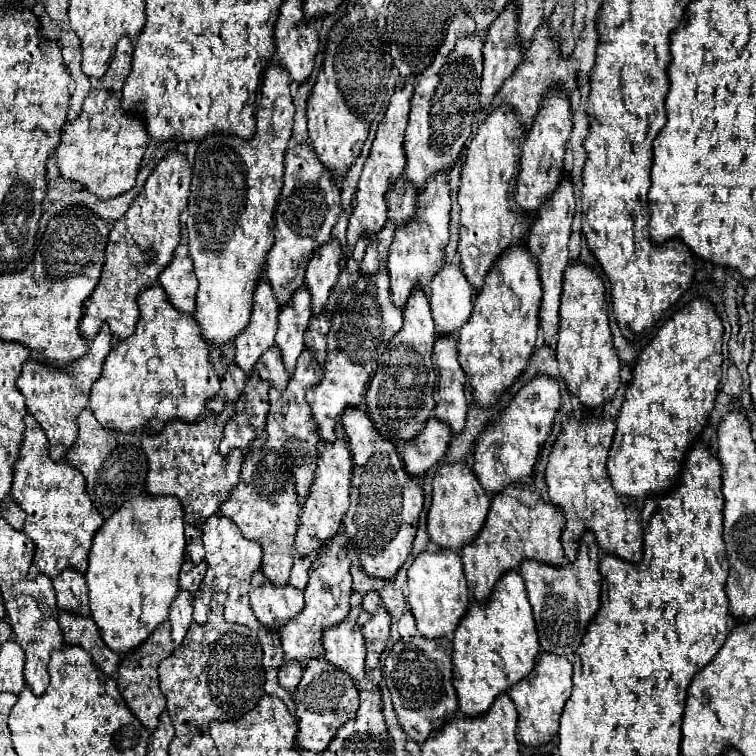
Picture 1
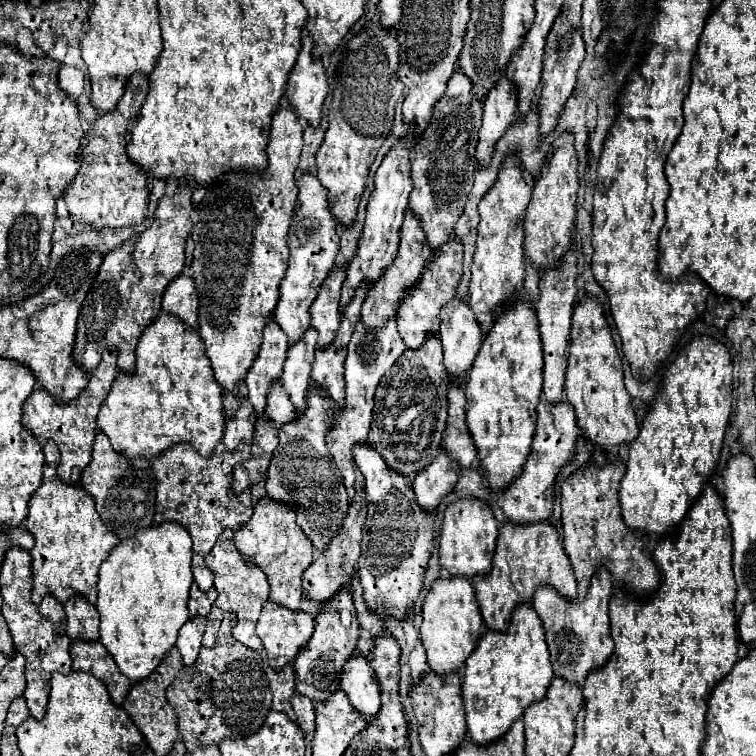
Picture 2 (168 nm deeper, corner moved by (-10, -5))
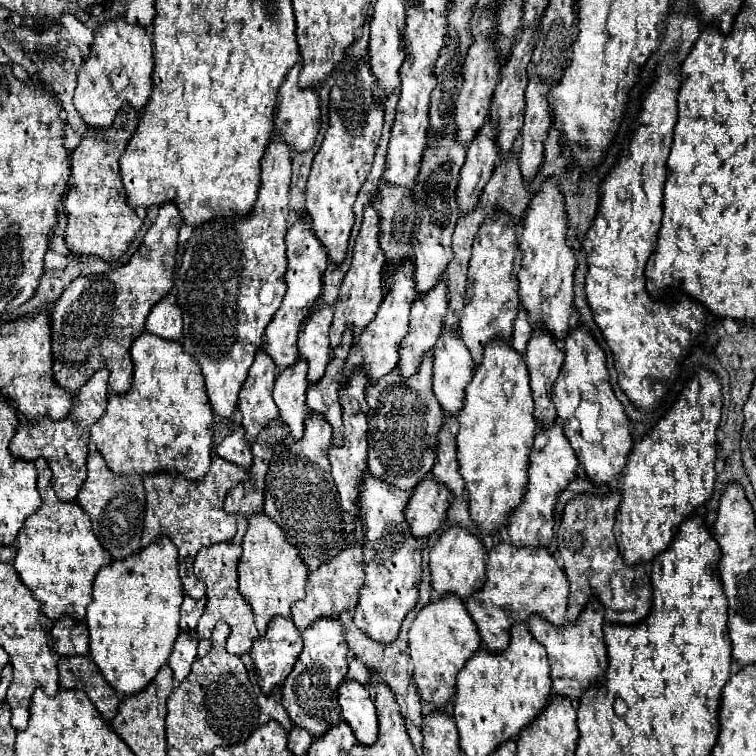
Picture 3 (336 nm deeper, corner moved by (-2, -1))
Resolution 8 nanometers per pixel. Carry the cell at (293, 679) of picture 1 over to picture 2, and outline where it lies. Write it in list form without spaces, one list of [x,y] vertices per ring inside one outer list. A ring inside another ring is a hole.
[[[294,694],[294,698],[292,698],[292,708],[294,708],[294,712],[296,712],[300,730],[304,732],[304,736],[310,736],[310,734],[314,732],[314,728],[316,728],[316,724],[314,724],[314,718],[316,718],[316,716],[314,716],[314,704],[312,704],[306,696]]]

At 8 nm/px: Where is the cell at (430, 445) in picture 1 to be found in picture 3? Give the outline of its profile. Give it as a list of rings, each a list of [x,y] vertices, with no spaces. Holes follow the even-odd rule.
[[[428,474],[412,490],[410,502],[406,506],[406,522],[410,524],[410,532],[414,532],[418,538],[426,538],[438,530],[444,522],[450,496],[452,492],[444,484],[436,482],[432,474]]]

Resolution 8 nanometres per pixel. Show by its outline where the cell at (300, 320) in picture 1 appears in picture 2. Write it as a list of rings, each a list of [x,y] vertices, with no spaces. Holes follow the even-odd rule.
[[[310,328],[298,344],[290,346],[288,358],[284,364],[284,374],[280,378],[282,388],[290,396],[298,416],[306,410],[306,394],[310,388],[310,370],[312,370],[312,362],[314,362],[316,338],[318,338],[318,334]]]

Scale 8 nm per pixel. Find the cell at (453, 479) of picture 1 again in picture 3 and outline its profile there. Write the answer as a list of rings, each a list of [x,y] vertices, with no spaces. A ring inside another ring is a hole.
[[[460,524],[442,532],[438,542],[430,550],[430,572],[432,572],[432,588],[438,594],[452,592],[460,598],[468,598],[470,594],[478,592],[486,580],[486,550],[482,540]]]

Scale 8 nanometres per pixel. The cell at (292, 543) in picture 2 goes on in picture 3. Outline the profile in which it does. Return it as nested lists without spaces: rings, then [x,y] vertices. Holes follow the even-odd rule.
[[[254,512],[248,518],[248,530],[242,538],[242,556],[238,562],[240,594],[250,602],[256,614],[256,628],[264,636],[266,626],[272,616],[290,616],[292,602],[300,600],[304,594],[308,568],[286,540],[284,530],[274,524],[264,512]]]

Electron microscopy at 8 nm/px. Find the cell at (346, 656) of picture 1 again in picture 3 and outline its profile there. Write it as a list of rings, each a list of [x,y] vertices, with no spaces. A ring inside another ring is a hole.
[[[344,680],[338,686],[338,704],[342,708],[342,718],[352,726],[356,740],[372,744],[378,736],[378,720],[368,688],[356,680]]]

